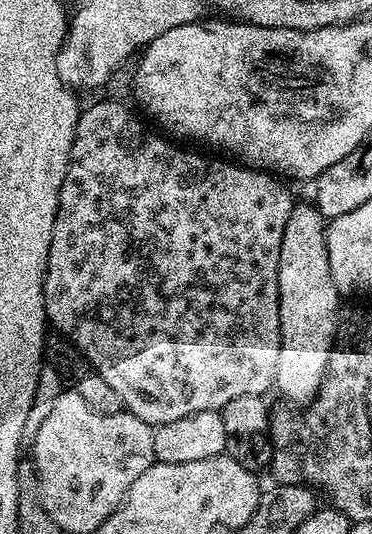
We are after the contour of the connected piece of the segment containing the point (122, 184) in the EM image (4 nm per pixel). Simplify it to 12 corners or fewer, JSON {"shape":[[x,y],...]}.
{"shape":[[85,106],[44,314],[159,425],[269,394],[275,174]]}

